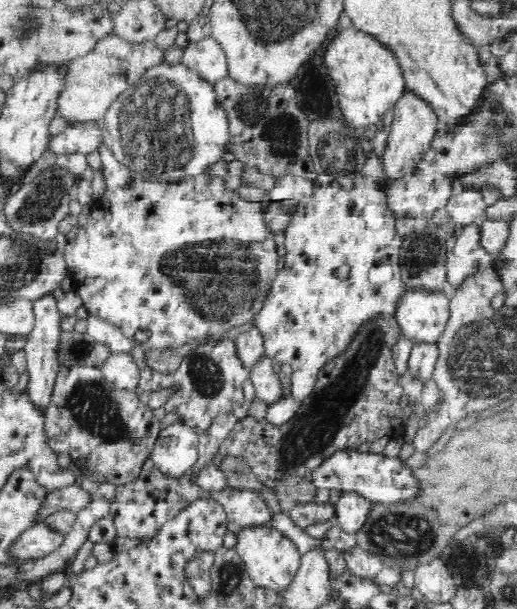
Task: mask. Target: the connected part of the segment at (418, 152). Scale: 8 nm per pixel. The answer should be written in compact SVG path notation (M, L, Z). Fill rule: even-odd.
M411 91L405 95L393 109L393 121L389 127L385 151L382 155L382 168L388 179L395 180L409 175L421 163L429 149L441 124L433 107L421 96Z

